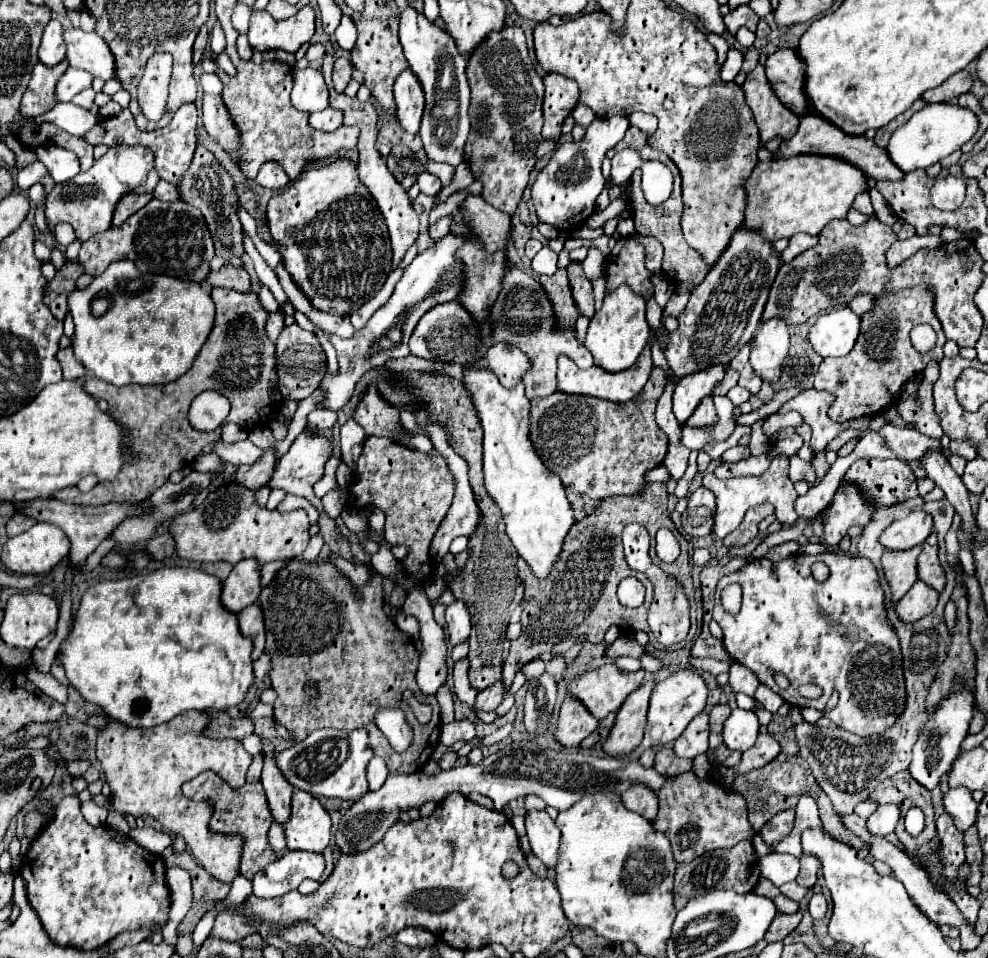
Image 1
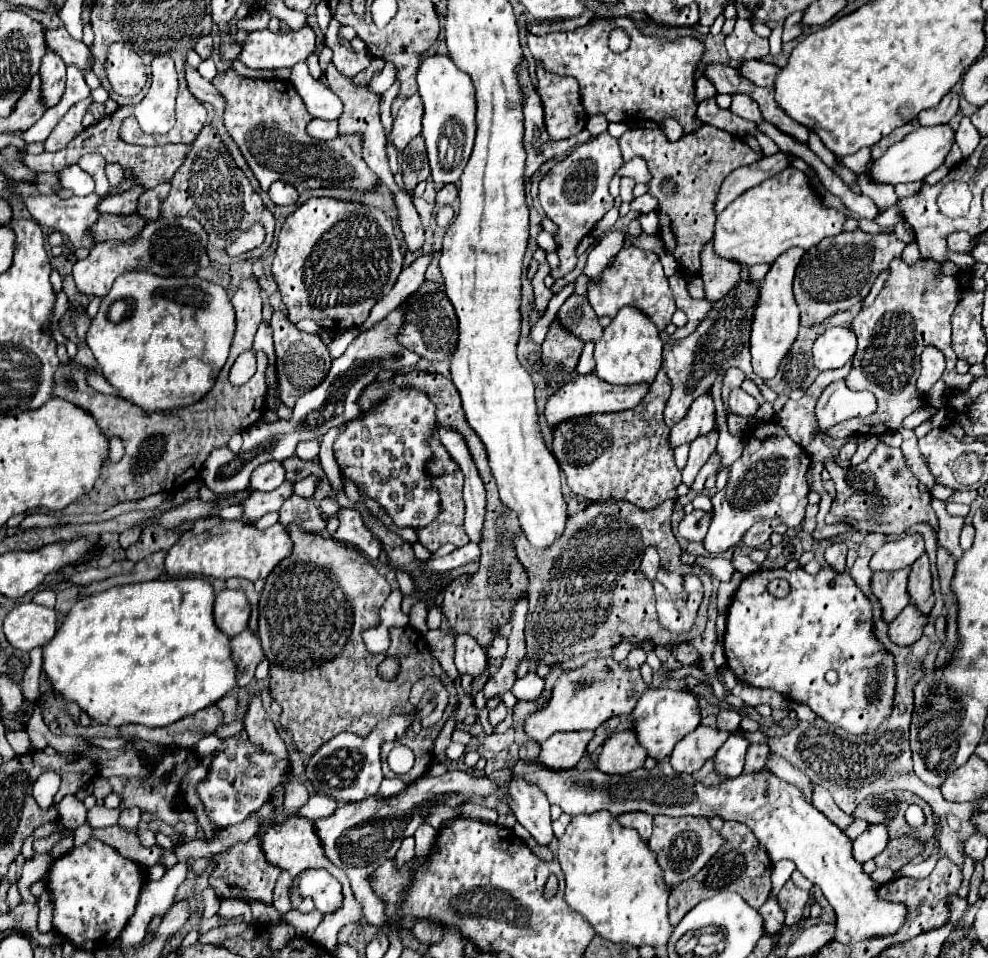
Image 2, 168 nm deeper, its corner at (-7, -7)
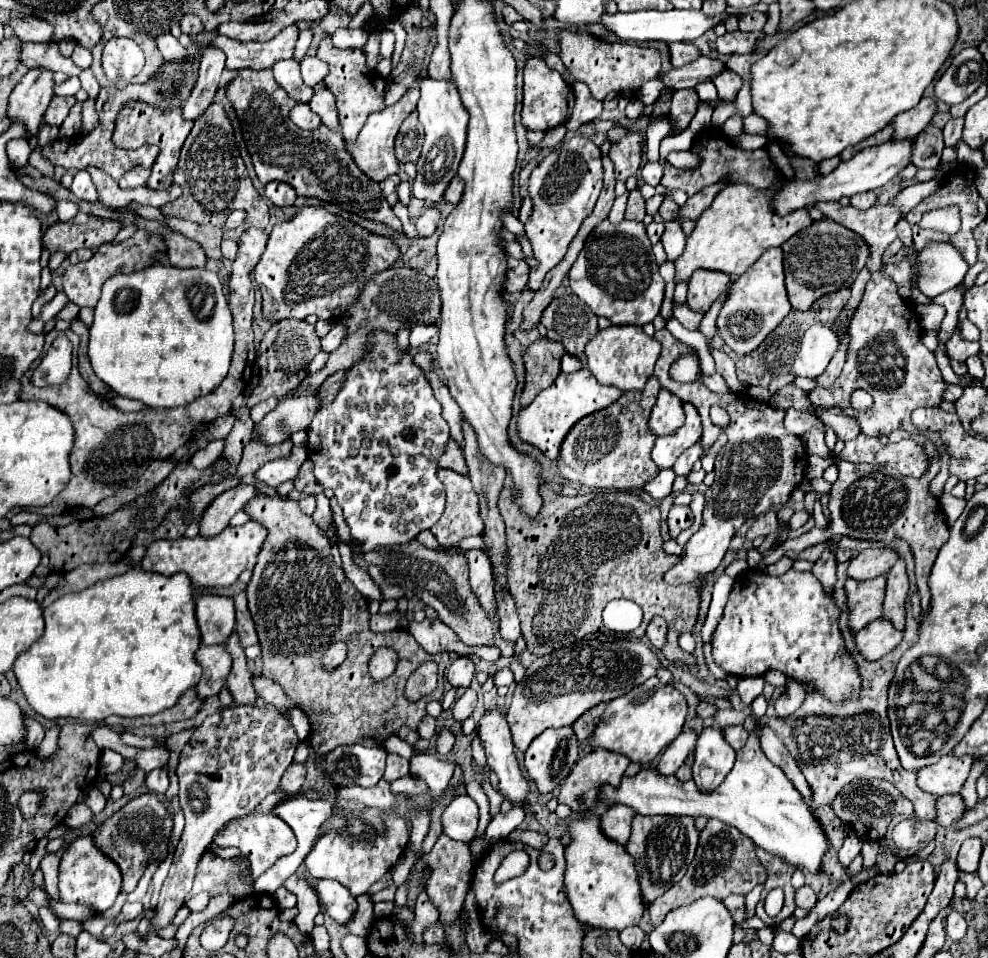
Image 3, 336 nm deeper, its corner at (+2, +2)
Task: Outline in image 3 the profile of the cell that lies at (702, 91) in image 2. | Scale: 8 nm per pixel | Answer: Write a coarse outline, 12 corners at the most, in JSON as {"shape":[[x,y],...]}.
{"shape":[[678,90],[670,104],[670,136],[688,128],[698,94]]}

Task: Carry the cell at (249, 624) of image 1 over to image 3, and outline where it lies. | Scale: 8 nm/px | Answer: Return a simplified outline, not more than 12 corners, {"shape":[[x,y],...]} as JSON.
{"shape":[[200,646],[200,700],[216,696],[232,666],[224,646]]}

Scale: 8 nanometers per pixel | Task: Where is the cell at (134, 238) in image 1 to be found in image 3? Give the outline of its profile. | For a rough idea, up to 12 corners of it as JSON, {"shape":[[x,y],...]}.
{"shape":[[136,232],[66,270],[64,292],[94,308],[102,284],[164,252],[162,236]]}

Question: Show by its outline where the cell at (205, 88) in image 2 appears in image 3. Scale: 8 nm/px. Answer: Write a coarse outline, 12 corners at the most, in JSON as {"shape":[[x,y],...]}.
{"shape":[[170,32],[156,38],[168,62],[184,62],[184,46]]}

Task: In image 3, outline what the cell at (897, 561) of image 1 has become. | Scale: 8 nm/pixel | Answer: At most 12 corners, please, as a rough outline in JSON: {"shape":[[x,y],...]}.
{"shape":[[884,576],[844,584],[848,628],[880,618]]}

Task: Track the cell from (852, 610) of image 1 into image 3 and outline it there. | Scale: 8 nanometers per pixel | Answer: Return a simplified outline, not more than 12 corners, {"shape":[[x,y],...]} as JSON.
{"shape":[[744,572],[712,636],[734,676],[782,670],[860,694],[838,608],[812,578]]}

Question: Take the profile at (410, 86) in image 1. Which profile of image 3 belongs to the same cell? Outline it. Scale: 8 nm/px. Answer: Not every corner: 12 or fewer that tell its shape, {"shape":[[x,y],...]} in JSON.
{"shape":[[418,90],[370,114],[346,146],[370,180],[400,172],[394,138],[416,110]]}

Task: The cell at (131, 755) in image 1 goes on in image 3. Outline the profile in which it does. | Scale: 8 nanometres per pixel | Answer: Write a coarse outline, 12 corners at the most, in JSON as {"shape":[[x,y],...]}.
{"shape":[[76,802],[68,812],[70,828],[88,822],[94,814],[84,802]]}

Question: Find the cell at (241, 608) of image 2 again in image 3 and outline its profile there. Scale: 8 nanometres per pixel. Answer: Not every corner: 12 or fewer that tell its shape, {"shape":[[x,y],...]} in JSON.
{"shape":[[196,600],[200,644],[224,644],[234,630],[234,600]]}

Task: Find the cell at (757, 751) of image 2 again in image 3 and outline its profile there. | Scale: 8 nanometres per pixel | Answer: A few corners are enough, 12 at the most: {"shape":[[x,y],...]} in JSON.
{"shape":[[726,726],[726,742],[740,750],[748,740],[744,726]]}

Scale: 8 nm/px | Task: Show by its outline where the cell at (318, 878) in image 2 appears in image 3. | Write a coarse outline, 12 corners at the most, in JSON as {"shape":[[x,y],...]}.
{"shape":[[320,880],[318,896],[342,926],[356,914],[356,898],[340,882]]}

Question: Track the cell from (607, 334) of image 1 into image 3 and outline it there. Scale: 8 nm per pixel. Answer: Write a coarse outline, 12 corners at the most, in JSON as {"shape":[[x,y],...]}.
{"shape":[[640,326],[600,330],[586,348],[592,376],[644,390],[660,342]]}

